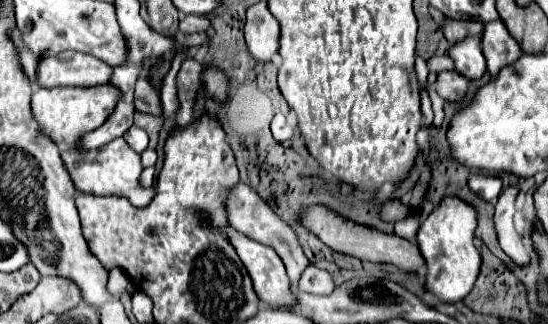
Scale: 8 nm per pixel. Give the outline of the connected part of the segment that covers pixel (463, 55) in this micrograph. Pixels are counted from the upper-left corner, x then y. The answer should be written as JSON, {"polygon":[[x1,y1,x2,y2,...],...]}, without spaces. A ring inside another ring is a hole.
{"polygon":[[466,36,464,40,450,46,448,56,454,60,456,72,460,72,466,78,480,78,486,70,486,60,482,56,480,38,478,36]]}

